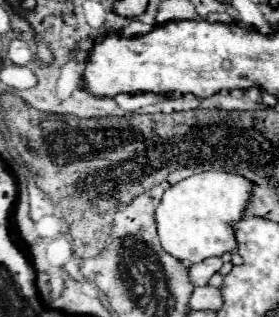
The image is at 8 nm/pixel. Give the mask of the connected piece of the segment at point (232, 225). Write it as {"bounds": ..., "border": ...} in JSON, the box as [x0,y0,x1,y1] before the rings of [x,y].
{"bounds":[156,171,252,263],"border":[[[204,171],[172,185],[156,209],[158,237],[164,251],[186,263],[200,263],[238,249],[236,225],[250,201],[252,183],[238,173]]]}

